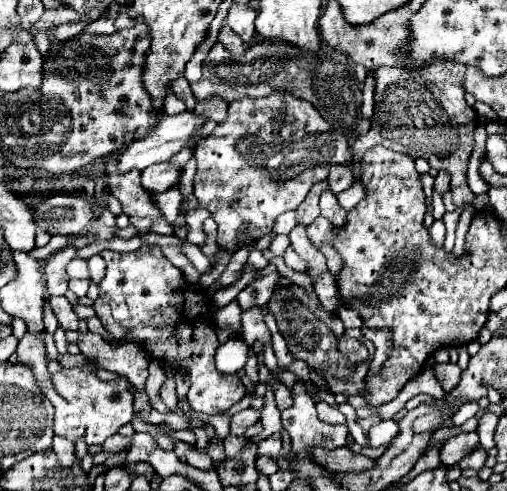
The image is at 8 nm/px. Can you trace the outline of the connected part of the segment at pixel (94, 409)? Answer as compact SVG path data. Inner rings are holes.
M64 369L52 375L52 383L56 385L56 391L68 401L68 413L72 413L76 419L80 419L80 425L84 427L84 433L80 437L86 437L88 445L102 445L110 435L114 435L124 423L130 423L132 417L132 393L130 393L130 383L126 377L118 377L116 383L106 383L100 381L94 373L82 371L82 369Z

